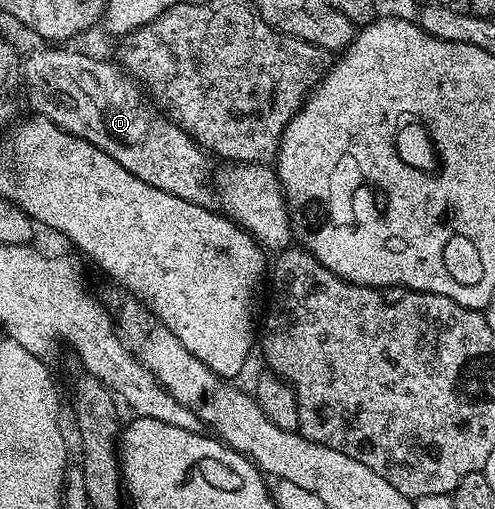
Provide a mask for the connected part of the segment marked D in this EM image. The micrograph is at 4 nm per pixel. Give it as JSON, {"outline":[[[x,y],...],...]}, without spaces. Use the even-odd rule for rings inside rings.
{"outline":[[[44,47],[41,53],[32,53],[28,58],[23,58],[22,64],[19,66],[18,73],[22,78],[24,76],[24,93],[28,96],[28,105],[32,108],[33,114],[50,119],[58,127],[62,127],[67,133],[75,137],[86,139],[88,143],[94,143],[94,147],[98,147],[102,151],[106,151],[106,155],[113,157],[118,163],[122,163],[122,167],[126,167],[126,171],[130,171],[138,179],[142,179],[143,183],[148,183],[151,187],[158,188],[159,191],[169,192],[170,195],[176,195],[180,199],[189,200],[190,203],[211,206],[214,201],[214,185],[210,180],[210,169],[208,173],[208,161],[210,157],[205,150],[196,144],[196,140],[187,133],[179,129],[173,121],[168,118],[167,113],[161,111],[146,96],[140,82],[135,81],[133,77],[129,77],[119,64],[108,61],[99,61],[96,57],[91,57],[88,53],[75,53],[74,50],[68,49],[72,47]]]}

